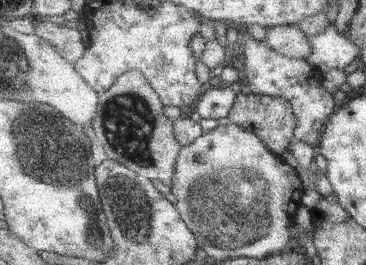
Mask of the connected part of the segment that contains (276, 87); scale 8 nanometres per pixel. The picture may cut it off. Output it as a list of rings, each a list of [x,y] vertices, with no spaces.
[[[235,25],[239,37],[245,43],[245,77],[251,88],[262,95],[286,98],[297,116],[294,139],[315,145],[321,142],[327,120],[339,109],[334,94],[322,84],[322,71],[314,68],[306,59],[292,58],[276,52],[264,41],[255,40],[248,34],[246,25]]]

